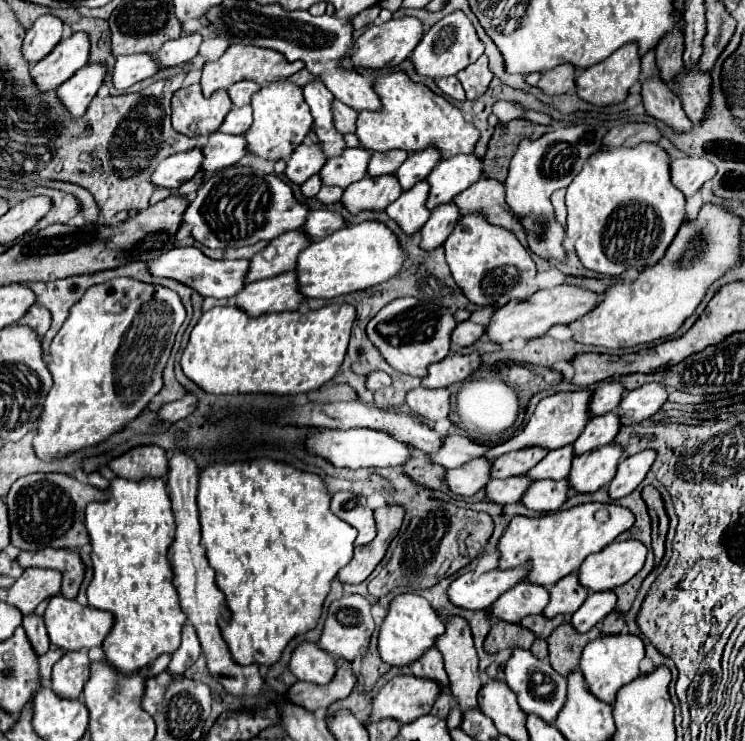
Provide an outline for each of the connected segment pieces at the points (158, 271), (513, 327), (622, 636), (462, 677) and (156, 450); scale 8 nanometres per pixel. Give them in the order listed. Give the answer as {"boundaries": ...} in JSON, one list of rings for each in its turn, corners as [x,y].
{"boundaries":[[[[174,247],[168,253],[162,253],[156,261],[150,263],[150,273],[156,277],[176,279],[192,289],[196,289],[202,297],[218,297],[218,299],[234,299],[240,289],[246,285],[250,259],[210,259],[198,247]]],[[[558,285],[558,287],[552,287],[552,289],[542,289],[542,291],[536,291],[532,297],[528,297],[526,301],[508,301],[508,305],[502,305],[500,309],[496,309],[484,335],[492,343],[498,343],[498,345],[508,343],[514,337],[534,339],[534,337],[544,335],[556,323],[568,325],[568,323],[580,319],[598,301],[600,299],[598,299],[596,293],[592,293],[588,289],[582,289],[582,287],[574,287],[574,285]]],[[[618,633],[618,635],[602,635],[596,641],[590,641],[584,647],[582,659],[580,659],[580,671],[586,677],[586,683],[590,687],[590,691],[606,703],[614,703],[616,691],[634,681],[640,675],[638,663],[644,659],[644,643],[638,635],[630,635],[630,633]]],[[[450,615],[446,619],[446,633],[436,639],[436,649],[440,649],[440,653],[444,655],[446,673],[448,673],[448,679],[450,679],[450,689],[458,697],[460,709],[466,711],[466,709],[476,707],[478,705],[476,703],[476,695],[478,695],[478,691],[482,687],[482,681],[478,677],[478,655],[476,655],[470,623],[464,617]]],[[[140,445],[120,457],[114,457],[108,467],[124,479],[164,477],[168,469],[168,453],[158,445]]]]}

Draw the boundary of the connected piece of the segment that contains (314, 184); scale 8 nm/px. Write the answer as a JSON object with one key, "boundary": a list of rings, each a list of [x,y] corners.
{"boundary":[[[314,175],[314,177],[310,177],[310,179],[302,185],[302,193],[304,193],[304,197],[314,197],[314,195],[320,191],[320,187],[322,187],[320,175]]]}

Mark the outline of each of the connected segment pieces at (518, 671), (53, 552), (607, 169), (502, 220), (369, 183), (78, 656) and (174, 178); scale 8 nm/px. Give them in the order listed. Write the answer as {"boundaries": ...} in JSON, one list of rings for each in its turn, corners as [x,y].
{"boundaries":[[[[512,647],[512,655],[504,665],[502,677],[510,685],[510,689],[518,695],[518,705],[524,709],[524,713],[536,713],[548,723],[552,723],[556,719],[556,715],[562,709],[564,699],[566,699],[566,677],[556,673],[552,669],[552,665],[534,657],[534,653],[530,649]]],[[[44,549],[44,551],[22,551],[16,561],[26,567],[50,567],[62,573],[60,593],[68,599],[78,595],[80,583],[84,579],[84,563],[78,553],[70,549]]],[[[648,141],[636,147],[600,149],[584,163],[582,171],[574,177],[566,193],[566,207],[568,207],[566,235],[574,241],[576,253],[584,267],[616,277],[628,267],[640,271],[664,255],[678,227],[684,221],[684,207],[686,207],[684,193],[680,193],[680,189],[672,185],[668,165],[670,165],[668,153],[658,143]]],[[[482,177],[474,185],[470,185],[466,191],[456,195],[454,203],[460,207],[462,215],[468,215],[474,211],[484,211],[488,215],[488,221],[492,221],[494,225],[504,225],[510,231],[522,227],[520,221],[516,221],[516,217],[512,217],[512,213],[506,205],[504,183],[500,183],[500,181]]],[[[392,173],[384,177],[362,177],[360,181],[348,185],[342,195],[342,205],[352,213],[358,213],[362,209],[382,211],[400,195],[400,183]]],[[[66,651],[64,657],[52,669],[52,691],[64,699],[78,699],[84,683],[88,681],[90,659],[88,651]]],[[[190,149],[184,153],[176,153],[168,159],[164,159],[154,175],[152,175],[152,183],[158,187],[170,187],[170,189],[178,189],[182,183],[186,183],[188,179],[192,179],[202,165],[202,149]]]]}

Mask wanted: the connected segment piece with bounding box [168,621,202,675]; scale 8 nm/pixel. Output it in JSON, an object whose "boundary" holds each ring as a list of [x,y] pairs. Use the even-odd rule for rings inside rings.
{"boundary":[[[186,621],[184,629],[182,629],[180,649],[176,649],[176,653],[172,655],[172,661],[168,665],[168,673],[182,675],[198,659],[200,653],[202,653],[202,649],[200,649],[200,641],[196,637],[196,631],[194,631],[192,623]]]}

